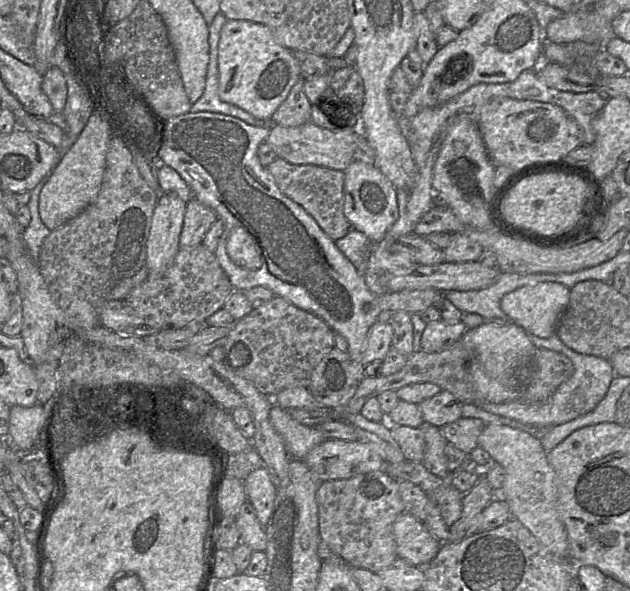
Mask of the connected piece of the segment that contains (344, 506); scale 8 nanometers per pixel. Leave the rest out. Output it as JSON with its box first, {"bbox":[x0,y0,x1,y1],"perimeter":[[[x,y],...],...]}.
{"bbox":[316,470,404,573],"perimeter":[[[384,470],[319,483],[316,491],[319,534],[325,550],[354,568],[378,573],[398,558],[393,524],[404,512],[398,480]]]}

